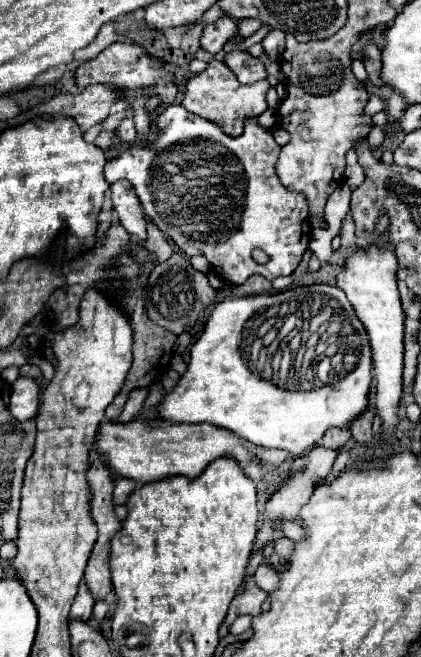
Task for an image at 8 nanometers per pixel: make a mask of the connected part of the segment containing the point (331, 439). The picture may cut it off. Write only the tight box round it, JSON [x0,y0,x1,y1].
[318,428,350,448]

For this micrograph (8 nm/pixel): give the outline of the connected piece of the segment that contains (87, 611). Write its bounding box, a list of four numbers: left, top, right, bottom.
[68,582,94,622]

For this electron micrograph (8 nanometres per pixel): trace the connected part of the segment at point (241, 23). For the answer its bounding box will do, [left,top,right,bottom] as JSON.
[238,18,262,38]

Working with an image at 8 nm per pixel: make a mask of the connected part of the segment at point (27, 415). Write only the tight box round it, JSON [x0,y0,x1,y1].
[10,378,40,422]

